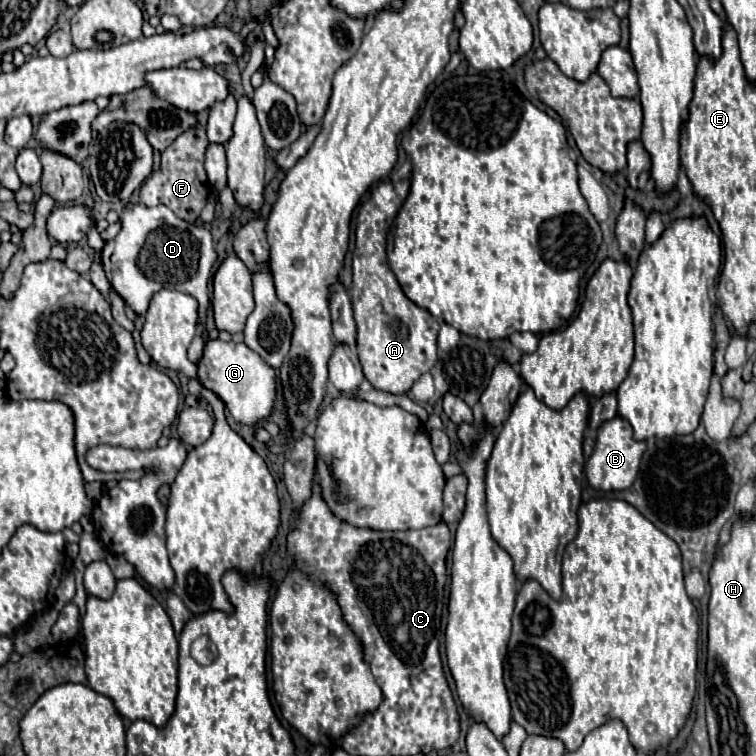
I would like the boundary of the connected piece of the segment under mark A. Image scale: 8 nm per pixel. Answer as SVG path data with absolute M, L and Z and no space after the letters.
M383 180L373 188L371 198L363 203L357 214L357 238L352 258L352 284L351 302L353 302L353 314L357 322L357 352L363 366L365 378L377 388L391 394L405 394L411 390L415 380L433 368L437 362L437 332L439 324L437 320L417 304L413 304L401 290L397 278L393 276L389 264L387 264L387 234L399 212L399 208L407 198L410 190L409 180Z

